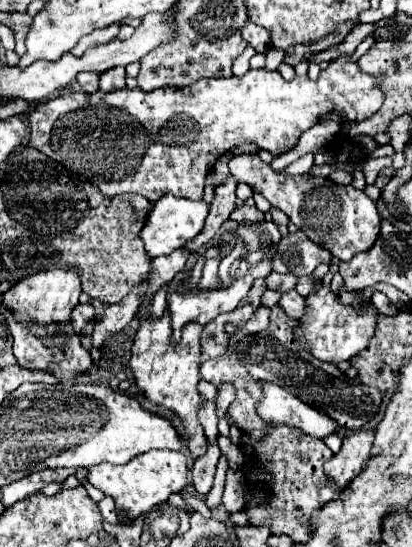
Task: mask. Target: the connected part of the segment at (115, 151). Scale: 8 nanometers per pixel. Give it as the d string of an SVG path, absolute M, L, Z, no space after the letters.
M341 56L333 62L329 62L329 66L325 70L321 70L319 74L319 80L313 82L309 78L299 78L295 76L291 82L285 82L283 76L279 72L269 72L269 70L249 70L245 76L231 76L231 78L201 78L185 88L155 88L151 92L143 92L139 88L123 88L123 90L113 90L113 92L93 92L93 94L87 94L87 92L67 92L67 94L61 94L57 98L49 98L45 102L39 102L33 112L29 114L29 146L37 148L39 152L43 152L45 156L49 156L51 160L63 164L69 172L75 172L79 178L83 178L83 182L91 182L93 186L97 186L105 196L115 196L115 194L127 194L127 192L133 192L133 194L141 194L145 196L147 200L155 202L159 200L163 194L175 194L175 196L183 196L183 198L191 198L191 200L199 200L203 198L203 186L205 186L205 176L211 172L213 164L217 162L217 158L235 148L235 146L241 146L241 144L251 144L255 142L259 148L263 150L269 150L269 152L285 152L289 148L293 148L299 140L299 136L309 130L315 122L319 120L331 120L331 116L335 116L337 120L349 120L349 122L361 122L361 120L367 120L371 118L383 104L383 92L379 90L379 84L375 82L373 76L367 76L367 74L361 74L359 66L355 62L349 60L349 56Z

